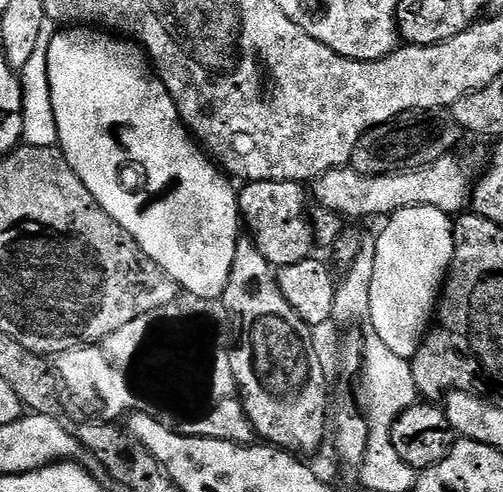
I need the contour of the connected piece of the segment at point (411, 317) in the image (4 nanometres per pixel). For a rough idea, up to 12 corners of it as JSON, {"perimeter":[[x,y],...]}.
{"perimeter":[[393,212],[367,319],[411,361],[456,249],[449,213]]}

